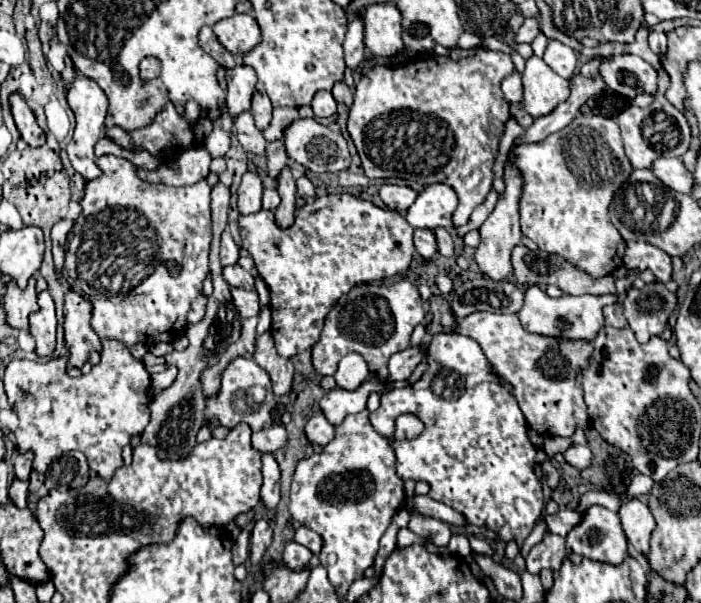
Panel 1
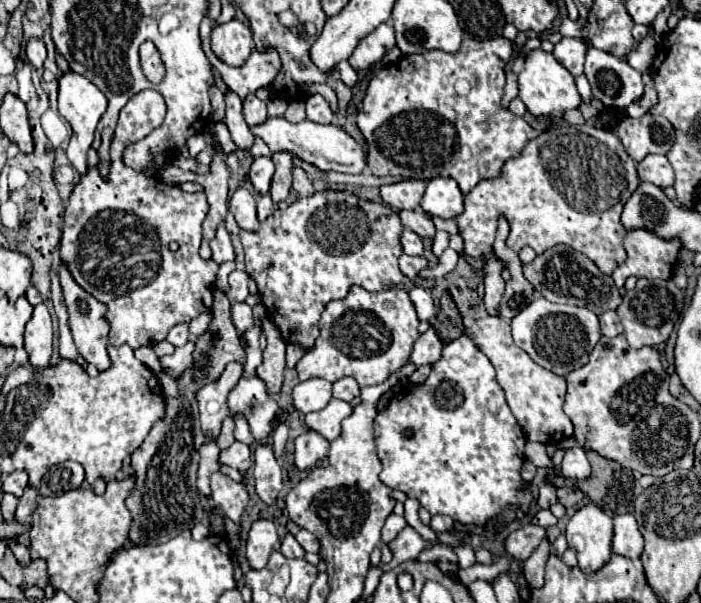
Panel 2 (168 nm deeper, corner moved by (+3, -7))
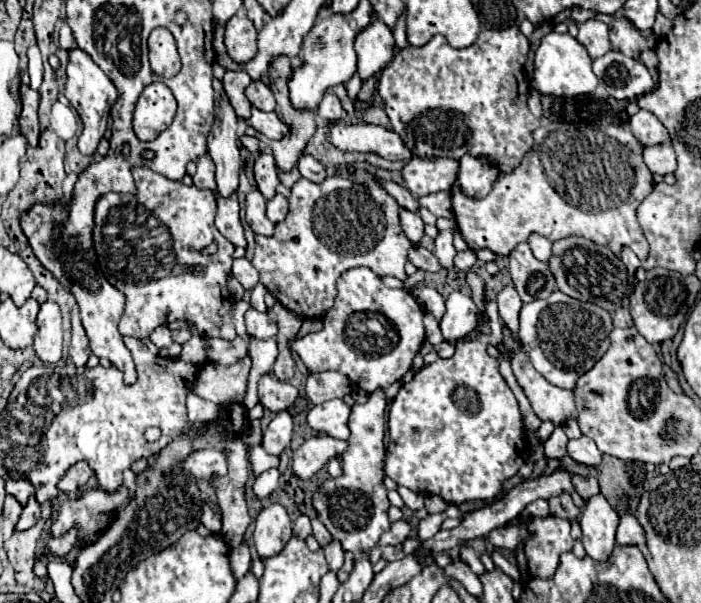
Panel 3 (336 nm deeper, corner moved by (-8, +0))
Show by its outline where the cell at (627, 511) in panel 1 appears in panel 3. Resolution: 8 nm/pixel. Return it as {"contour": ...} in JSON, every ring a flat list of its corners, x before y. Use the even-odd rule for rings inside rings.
{"contour":[[625,514,619,522,617,528,617,544,619,546,639,546,645,548,645,534,643,534,643,526,639,526,639,520,635,514]]}

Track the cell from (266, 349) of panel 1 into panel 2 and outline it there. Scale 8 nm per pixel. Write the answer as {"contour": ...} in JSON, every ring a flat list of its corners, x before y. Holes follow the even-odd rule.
{"contour":[[264,319,262,329,264,329,264,335,268,339,268,345,264,349,264,361,258,367,258,377,266,383,268,393,276,395,276,393,280,393,280,387,282,387,282,381,284,381,282,373,284,373,284,367,286,367,286,363,284,363,286,341,282,339,278,327,270,319]]}

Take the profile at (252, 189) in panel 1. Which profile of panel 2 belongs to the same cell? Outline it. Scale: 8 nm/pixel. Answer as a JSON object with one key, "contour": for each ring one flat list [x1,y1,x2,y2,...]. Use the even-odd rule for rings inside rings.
{"contour":[[240,187,232,199,230,199,230,211,236,217,236,223,244,231,258,231,258,219,256,219,256,201,250,191]]}

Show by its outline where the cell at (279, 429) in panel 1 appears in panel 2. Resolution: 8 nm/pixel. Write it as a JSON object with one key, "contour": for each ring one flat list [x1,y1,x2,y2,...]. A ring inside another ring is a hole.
{"contour":[[234,441,228,449,220,451,220,465,228,465,232,469,238,469,240,473,244,473,250,465,252,465,252,451,248,445]]}

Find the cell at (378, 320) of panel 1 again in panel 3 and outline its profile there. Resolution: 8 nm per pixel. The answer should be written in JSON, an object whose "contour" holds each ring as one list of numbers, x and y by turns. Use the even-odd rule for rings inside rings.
{"contour":[[351,268,343,272,337,280,337,298,333,308,325,314,323,330,317,334,307,334,293,342,293,350,299,354,303,364,309,372,325,372,337,370,345,374,355,386,363,388,365,392,373,392,377,388,389,388,395,380,399,380,413,364,421,344,425,342,425,328,423,328,423,310,417,300,407,290,387,288,377,274,369,268]]}

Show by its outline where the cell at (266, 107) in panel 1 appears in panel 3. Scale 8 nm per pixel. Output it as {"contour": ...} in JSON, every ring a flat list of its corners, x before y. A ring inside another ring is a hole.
{"contour":[[253,82,253,84,245,90,245,94,247,94,249,102,251,102,255,108,259,108,259,110,263,110,263,112,273,112,273,110,275,110,275,98,273,98,273,94,271,94,271,88,265,86,263,82]]}

